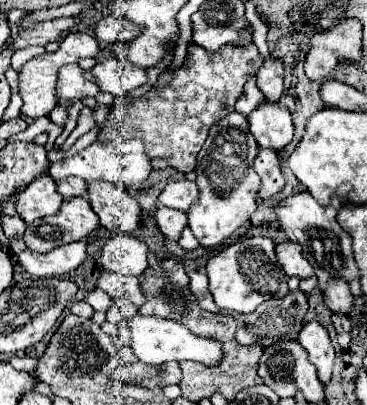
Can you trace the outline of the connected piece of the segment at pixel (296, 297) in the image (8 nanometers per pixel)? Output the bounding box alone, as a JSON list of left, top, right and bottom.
[231,289,307,347]

